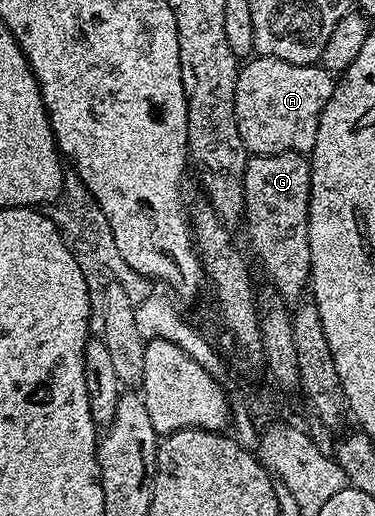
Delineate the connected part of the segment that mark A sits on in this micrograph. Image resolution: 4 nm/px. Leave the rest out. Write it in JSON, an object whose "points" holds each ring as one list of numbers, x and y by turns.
{"points":[[270,55,250,58,238,70,235,85,235,117,239,125,239,137,243,137,245,148,253,155,312,151,315,145,315,133,319,133,319,117,327,101,331,101,334,86,334,76,320,65,291,65]]}

